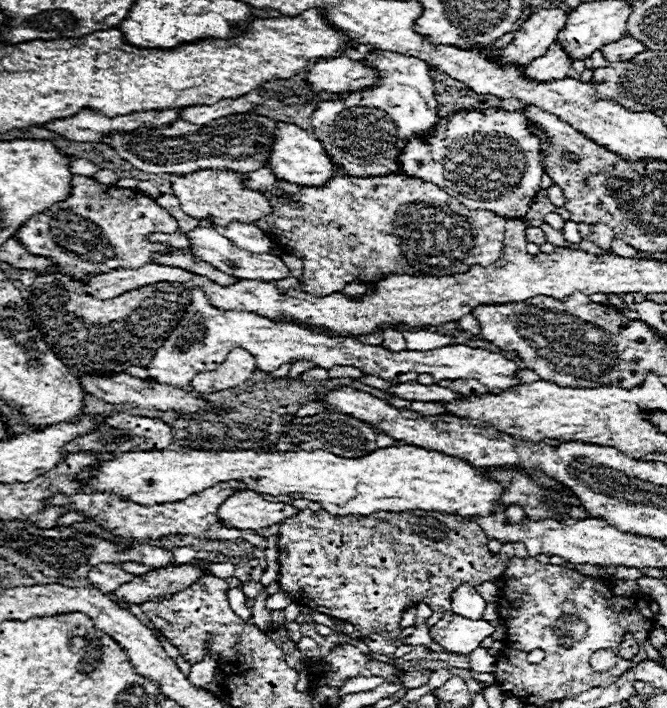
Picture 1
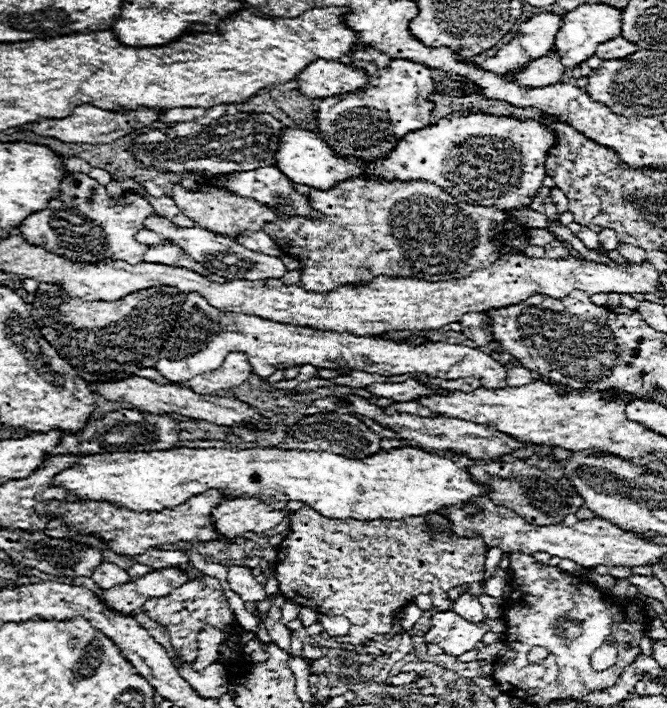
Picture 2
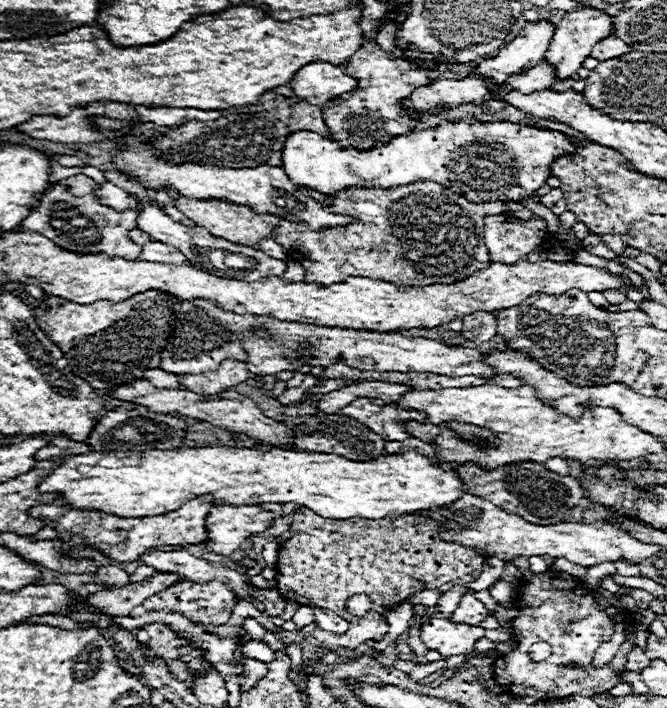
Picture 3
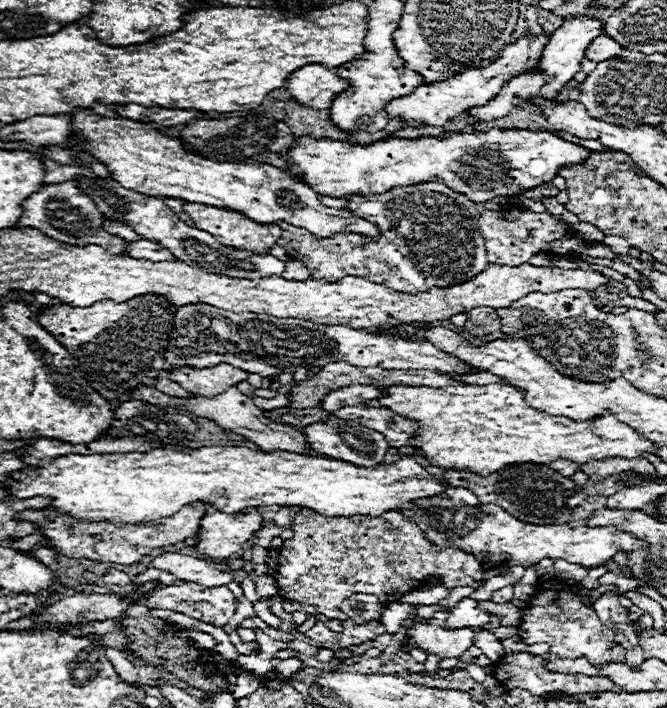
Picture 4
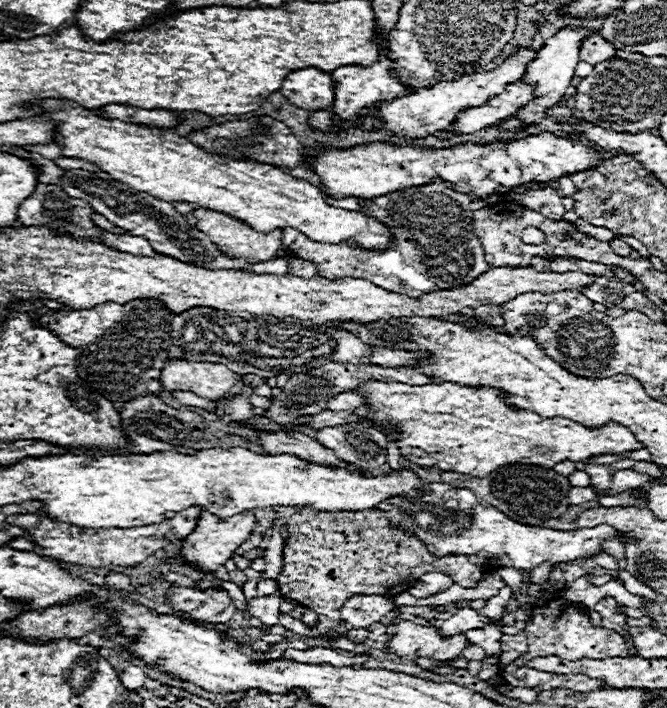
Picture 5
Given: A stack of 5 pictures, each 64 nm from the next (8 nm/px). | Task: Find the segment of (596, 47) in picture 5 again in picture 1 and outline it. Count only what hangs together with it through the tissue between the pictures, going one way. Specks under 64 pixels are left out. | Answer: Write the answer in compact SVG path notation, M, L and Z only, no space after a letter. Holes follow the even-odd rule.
M626 36L626 38L618 40L618 42L602 46L600 50L602 50L602 54L606 56L608 62L626 62L628 58L634 58L636 54L644 52L646 46L640 40L636 40L632 36Z

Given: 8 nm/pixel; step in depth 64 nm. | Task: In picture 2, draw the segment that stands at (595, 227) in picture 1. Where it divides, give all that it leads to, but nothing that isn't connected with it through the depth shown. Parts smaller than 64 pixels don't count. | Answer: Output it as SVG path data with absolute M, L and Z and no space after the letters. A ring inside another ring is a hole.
M604 228L598 232L598 242L606 250L616 250L616 246L618 246L618 238L616 238L614 230L610 230L610 228Z

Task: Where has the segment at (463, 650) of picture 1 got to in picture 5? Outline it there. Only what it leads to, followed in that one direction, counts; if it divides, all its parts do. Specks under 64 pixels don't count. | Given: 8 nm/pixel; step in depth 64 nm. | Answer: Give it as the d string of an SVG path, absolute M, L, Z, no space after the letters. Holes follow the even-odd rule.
M400 620L396 624L394 638L386 644L388 652L406 656L414 660L416 656L428 656L434 660L452 660L462 656L462 650L468 646L466 634L442 636L436 628L420 626L410 620Z

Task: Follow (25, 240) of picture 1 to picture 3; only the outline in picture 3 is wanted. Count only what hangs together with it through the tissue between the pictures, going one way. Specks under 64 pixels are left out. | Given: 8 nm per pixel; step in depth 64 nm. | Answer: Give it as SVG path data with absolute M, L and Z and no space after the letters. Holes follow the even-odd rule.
M76 174L54 184L40 198L40 206L36 206L32 214L28 214L24 222L20 222L20 230L38 232L46 236L48 240L56 242L56 246L78 252L78 254L108 254L110 258L118 256L118 258L136 260L140 256L142 246L134 244L128 232L136 228L136 220L140 212L134 208L118 212L118 210L112 210L110 206L100 204L98 198L94 196L96 186L98 184L84 174Z

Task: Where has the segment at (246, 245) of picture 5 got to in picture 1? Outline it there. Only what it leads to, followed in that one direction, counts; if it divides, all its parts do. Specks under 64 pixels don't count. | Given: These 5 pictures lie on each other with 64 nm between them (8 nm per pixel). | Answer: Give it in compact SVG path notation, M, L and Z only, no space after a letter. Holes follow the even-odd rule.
M224 168L224 170L196 170L186 176L172 174L170 182L172 182L174 196L180 200L182 210L188 216L194 216L198 220L212 218L214 226L226 226L230 220L254 224L260 216L272 214L272 208L264 194L244 186L244 176L246 174L228 170L228 168Z

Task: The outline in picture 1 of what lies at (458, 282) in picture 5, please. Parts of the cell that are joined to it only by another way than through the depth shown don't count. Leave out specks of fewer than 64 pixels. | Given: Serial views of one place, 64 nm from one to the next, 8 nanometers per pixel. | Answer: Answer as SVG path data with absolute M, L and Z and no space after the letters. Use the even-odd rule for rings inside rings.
M392 174L386 178L348 178L348 176L334 176L324 186L306 186L300 192L292 194L290 202L280 202L278 198L270 200L272 214L256 220L256 226L266 232L280 248L286 250L286 254L296 256L304 262L304 290L308 294L334 294L336 290L342 290L348 282L378 282L380 278L388 274L422 274L422 276L448 276L448 274L460 274L466 272L470 266L480 264L488 266L500 258L500 252L504 248L504 232L506 232L506 220L502 216L494 216L488 210L468 210L464 204L460 204L456 198L448 196L442 188L438 188L432 182L426 182L422 178L406 176L406 174Z

